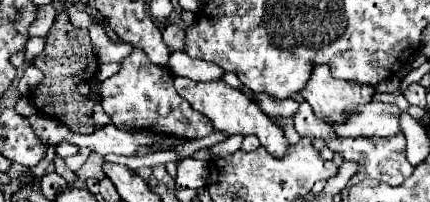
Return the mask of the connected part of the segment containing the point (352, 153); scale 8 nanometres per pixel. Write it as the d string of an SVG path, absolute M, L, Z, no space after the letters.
M397 134L393 138L337 138L337 140L329 140L327 146L333 152L339 152L345 160L359 162L359 172L351 178L349 186L353 186L365 178L375 178L385 184L399 186L413 174L413 166L405 158L405 136L403 134Z

